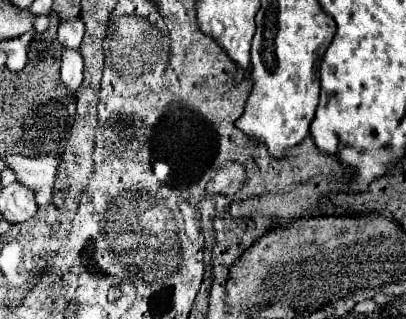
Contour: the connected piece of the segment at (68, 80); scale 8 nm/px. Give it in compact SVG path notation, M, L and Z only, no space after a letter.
M64 49L62 67L60 67L60 81L70 93L76 93L76 89L82 83L82 55L80 55L80 51L66 51Z

